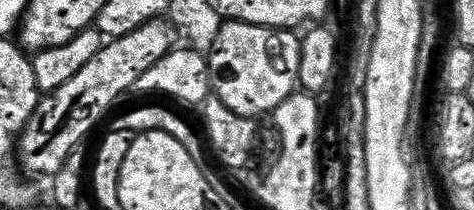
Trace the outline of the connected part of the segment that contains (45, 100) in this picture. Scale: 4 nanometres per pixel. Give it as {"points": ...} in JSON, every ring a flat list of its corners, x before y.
{"points":[[169,18,147,22,123,38,109,40,106,48,99,49,97,53,94,51,78,67,82,68,78,72,76,69,63,85,54,92,42,95,35,114,31,114,19,137,20,167,30,177,56,176,63,162,67,162,71,150,79,147,80,140,108,114,109,107,128,88,136,89,137,80,178,47,177,34,179,28]]}

